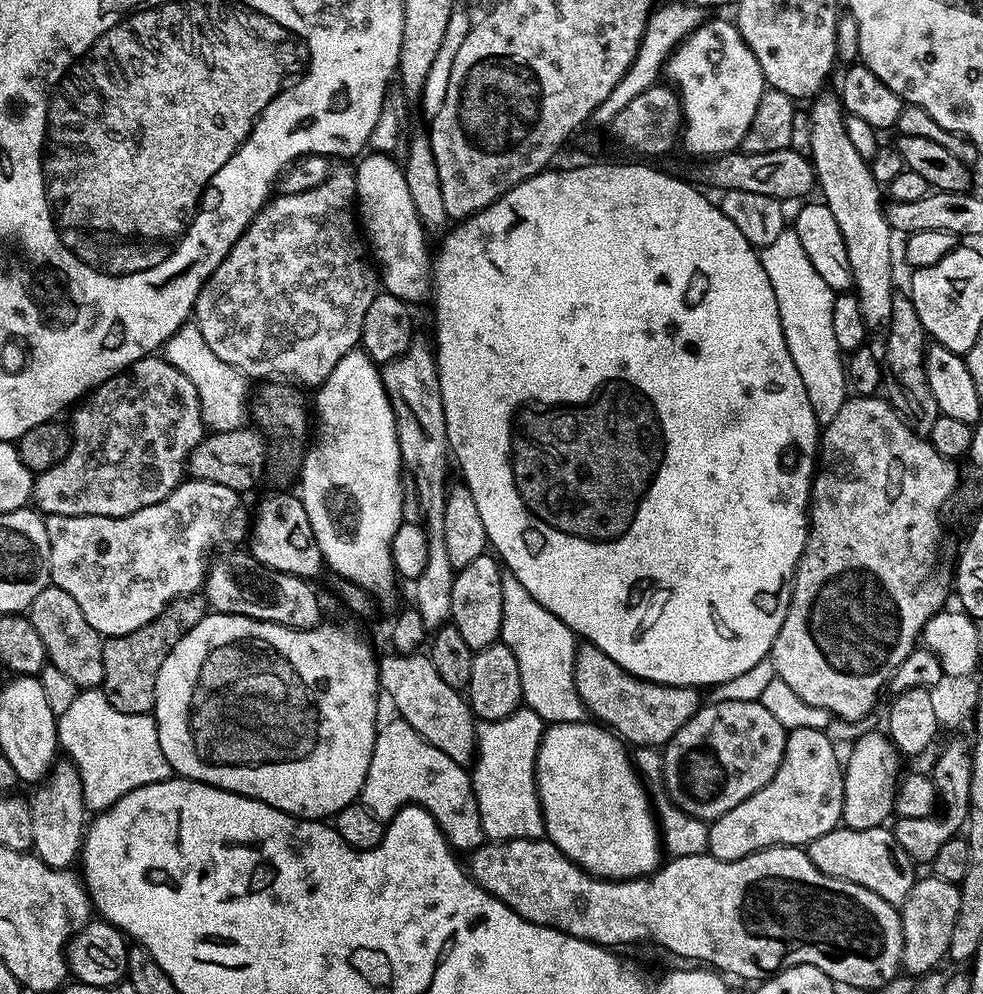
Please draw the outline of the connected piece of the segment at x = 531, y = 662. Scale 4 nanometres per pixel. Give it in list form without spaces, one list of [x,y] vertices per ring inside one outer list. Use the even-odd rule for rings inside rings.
[[[507,570],[501,571],[502,578],[502,626],[500,627],[500,640],[512,651],[514,658],[518,658],[518,678],[522,682],[522,700],[534,714],[538,714],[549,725],[578,724],[585,719],[586,709],[580,700],[576,689],[576,650],[578,637],[570,631],[566,622],[562,622],[546,606],[542,606],[514,578],[514,574]]]

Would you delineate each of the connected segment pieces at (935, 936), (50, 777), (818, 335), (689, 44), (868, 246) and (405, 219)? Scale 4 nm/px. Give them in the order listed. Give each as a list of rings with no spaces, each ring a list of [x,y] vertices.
[[[925,875],[926,878],[917,879],[915,886],[910,890],[910,894],[905,898],[902,907],[899,909],[900,921],[902,922],[902,938],[904,946],[902,948],[903,971],[919,978],[926,972],[930,972],[941,967],[940,959],[943,961],[948,954],[950,946],[950,934],[954,934],[954,922],[958,922],[958,906],[960,905],[960,889],[950,882],[942,882],[936,876]]]
[[[68,758],[57,759],[35,792],[36,797],[30,800],[30,811],[34,822],[31,851],[46,866],[71,869],[72,863],[75,860],[77,863],[81,855],[86,825],[90,820],[89,808],[84,803],[79,770]]]
[[[795,230],[778,234],[770,246],[762,249],[759,257],[778,302],[778,314],[790,358],[794,358],[794,366],[798,366],[798,374],[802,374],[802,386],[806,386],[806,394],[810,394],[810,406],[816,411],[816,423],[826,426],[834,422],[834,414],[842,410],[844,401],[850,396],[846,360],[834,338],[832,325],[836,296],[832,288],[822,282],[818,270],[814,270],[814,262],[806,258],[806,250],[802,250],[802,242],[798,242]]]
[[[709,19],[684,38],[666,60],[666,80],[680,98],[682,148],[684,144],[690,155],[717,158],[743,145],[766,81],[758,58],[731,19]]]
[[[821,94],[815,97],[812,108],[812,137],[808,144],[812,147],[810,159],[816,170],[816,182],[818,192],[821,192],[823,203],[828,205],[830,214],[834,214],[834,222],[838,222],[838,230],[842,234],[842,242],[846,242],[846,258],[850,258],[850,270],[852,271],[852,288],[856,301],[860,304],[862,318],[869,326],[887,325],[892,310],[892,239],[894,233],[888,225],[885,205],[880,205],[880,192],[882,196],[882,185],[874,182],[872,169],[869,161],[863,160],[854,150],[850,137],[846,134],[844,121],[846,113],[835,95]]]
[[[368,154],[359,161],[360,168],[355,169],[356,208],[359,227],[382,277],[383,291],[408,298],[412,292],[412,260],[408,257],[412,240],[425,239],[426,233],[414,210],[414,198],[410,198],[410,190],[406,190],[404,169],[392,159],[388,154]]]

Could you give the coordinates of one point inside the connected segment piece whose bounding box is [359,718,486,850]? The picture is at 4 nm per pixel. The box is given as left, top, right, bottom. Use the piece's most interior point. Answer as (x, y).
(404, 769)

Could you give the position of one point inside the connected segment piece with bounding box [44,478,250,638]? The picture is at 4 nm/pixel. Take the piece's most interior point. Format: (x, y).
(122, 570)

